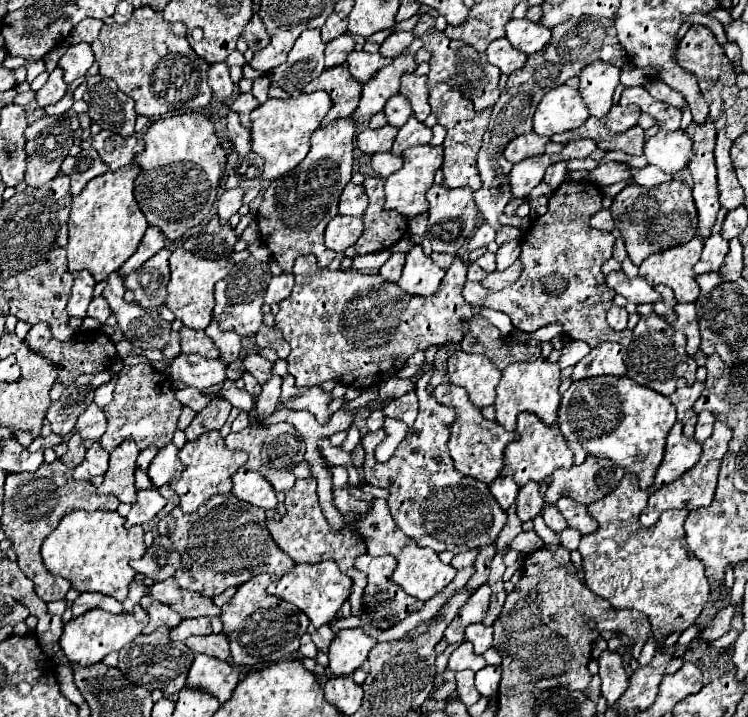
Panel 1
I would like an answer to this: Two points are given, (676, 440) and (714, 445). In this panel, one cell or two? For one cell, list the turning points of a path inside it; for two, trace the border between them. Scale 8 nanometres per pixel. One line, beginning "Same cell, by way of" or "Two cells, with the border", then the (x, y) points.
Two cells, with the border (650, 492), (657, 491), (657, 488), (668, 485), (668, 483), (683, 475), (688, 469), (694, 467), (702, 454), (702, 444)

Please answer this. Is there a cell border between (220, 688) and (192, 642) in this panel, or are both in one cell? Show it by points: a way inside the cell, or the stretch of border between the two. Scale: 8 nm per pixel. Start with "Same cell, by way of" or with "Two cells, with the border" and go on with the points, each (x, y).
Two cells, with the border (195, 655), (204, 654), (209, 655), (210, 657), (216, 657), (216, 659), (230, 660)

